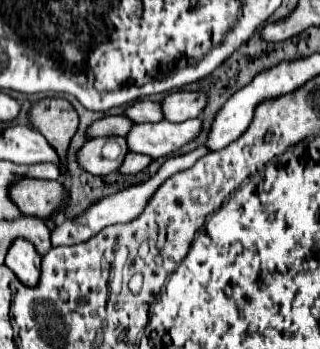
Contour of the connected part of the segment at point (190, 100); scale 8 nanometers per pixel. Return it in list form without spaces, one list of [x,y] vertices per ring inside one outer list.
[[[171,92],[159,104],[165,120],[185,122],[201,114],[201,110],[207,104],[207,98],[201,92]]]

